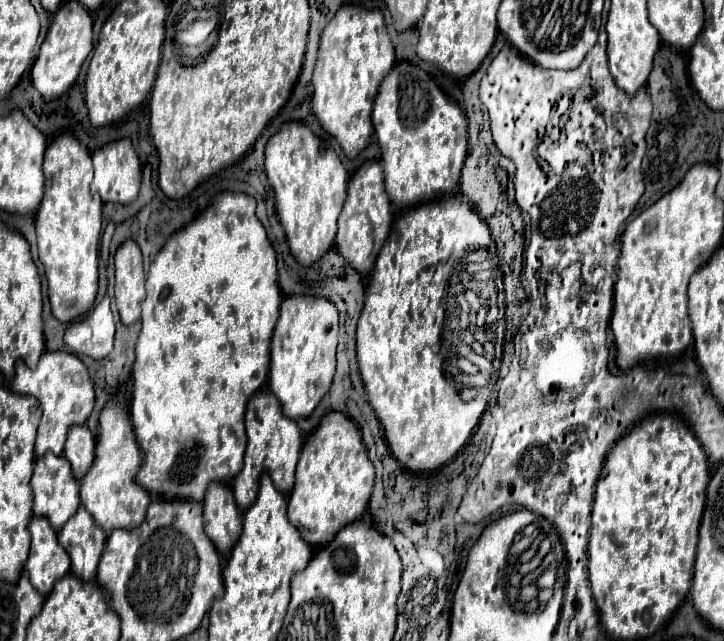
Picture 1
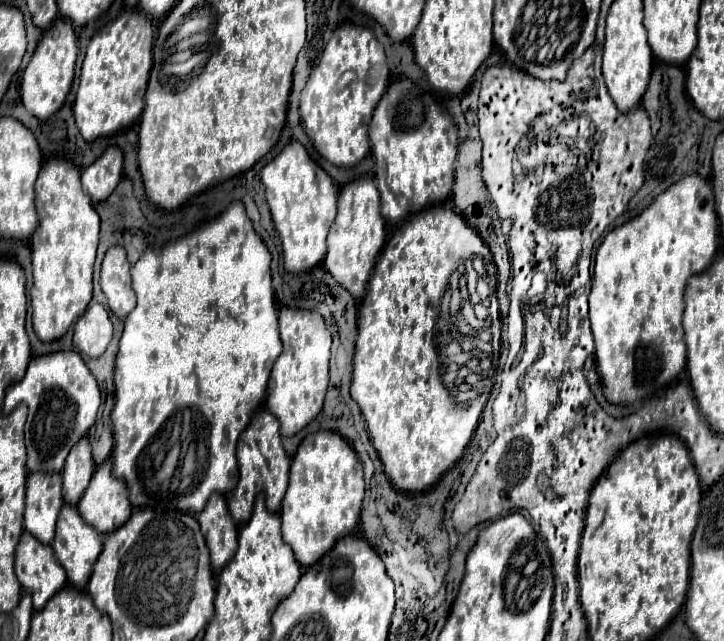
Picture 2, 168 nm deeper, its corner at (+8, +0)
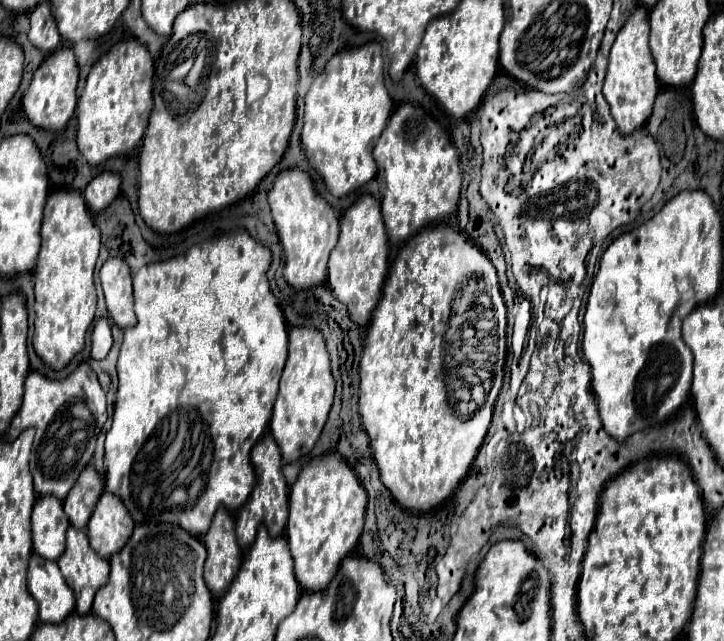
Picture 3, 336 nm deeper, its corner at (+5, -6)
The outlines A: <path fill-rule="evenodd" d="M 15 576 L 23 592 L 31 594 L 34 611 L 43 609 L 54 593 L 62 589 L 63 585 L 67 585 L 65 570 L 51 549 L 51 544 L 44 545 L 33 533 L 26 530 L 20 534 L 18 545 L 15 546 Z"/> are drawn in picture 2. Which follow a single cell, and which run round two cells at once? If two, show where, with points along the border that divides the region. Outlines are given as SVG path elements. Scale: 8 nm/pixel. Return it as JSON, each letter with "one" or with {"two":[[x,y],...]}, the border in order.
{"A":"one"}

